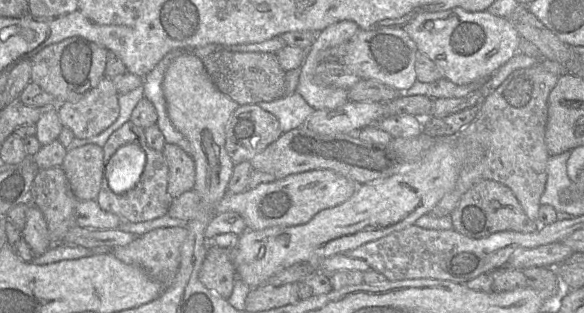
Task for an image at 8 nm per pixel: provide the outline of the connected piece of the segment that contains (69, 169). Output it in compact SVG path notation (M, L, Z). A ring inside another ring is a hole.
M84 145L68 151L62 168L79 201L96 200L105 174L103 148Z

